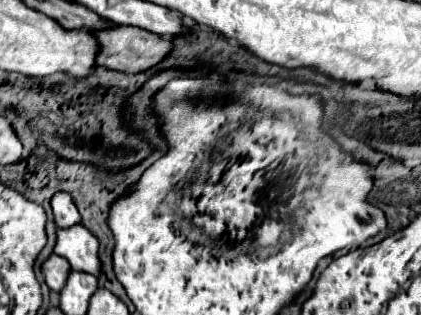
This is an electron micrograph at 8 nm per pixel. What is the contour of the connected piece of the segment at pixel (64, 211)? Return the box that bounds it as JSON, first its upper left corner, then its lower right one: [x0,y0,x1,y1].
[51,192,81,228]

